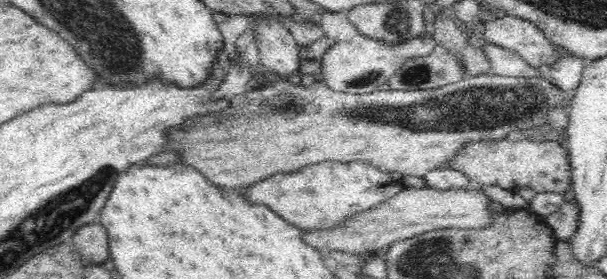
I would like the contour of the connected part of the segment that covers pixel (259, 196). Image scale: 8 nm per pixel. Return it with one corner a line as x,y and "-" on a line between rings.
359,160
349,163
323,161
291,173
275,173
240,191
247,198
247,202
265,205
291,225
304,231
313,231
339,227
345,219
373,209
383,201
389,201
405,187
402,180
391,177
391,172

